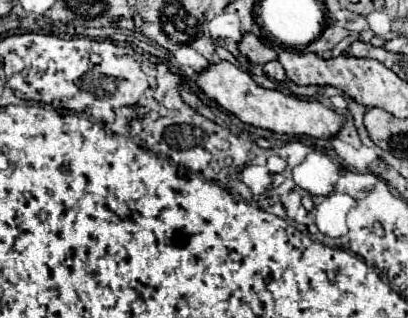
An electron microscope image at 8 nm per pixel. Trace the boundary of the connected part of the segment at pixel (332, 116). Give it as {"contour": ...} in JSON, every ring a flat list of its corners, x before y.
{"contour":[[219,61,211,63,203,71,197,73,197,87,217,101,225,111,233,113,239,117,243,123,261,127,273,133,285,133,285,135,309,135,309,137,319,137,319,139,329,139,333,137,341,127,343,127,343,117,337,115,333,109,325,107,319,101,305,101,295,95,285,95,281,91,273,89,263,89,259,87,251,75,239,67,235,67,229,61]]}

